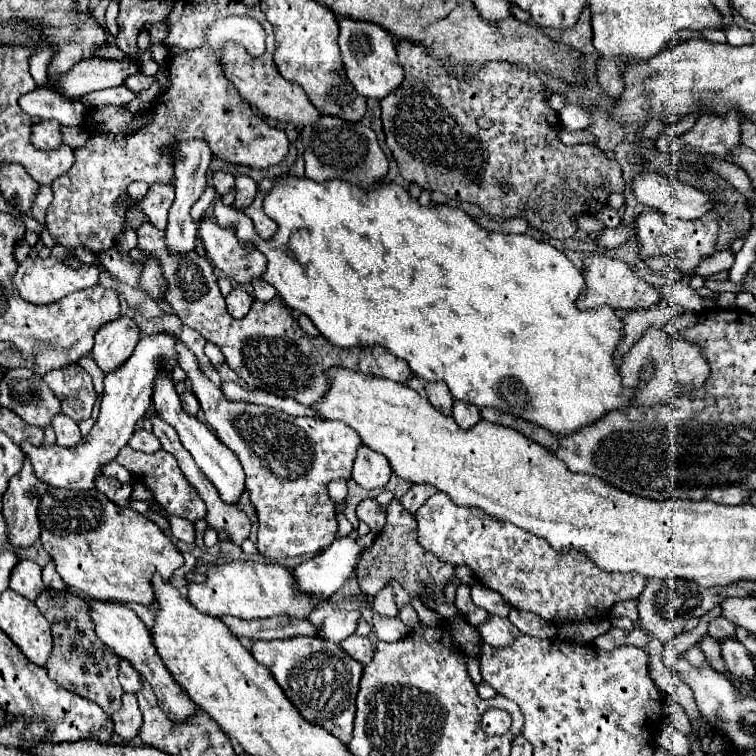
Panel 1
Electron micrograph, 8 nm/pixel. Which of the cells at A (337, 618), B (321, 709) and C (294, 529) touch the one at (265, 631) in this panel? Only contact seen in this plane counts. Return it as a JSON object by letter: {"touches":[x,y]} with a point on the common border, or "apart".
{"A":{"touches":[315,625]},"B":{"touches":[285,637]},"C":"apart"}

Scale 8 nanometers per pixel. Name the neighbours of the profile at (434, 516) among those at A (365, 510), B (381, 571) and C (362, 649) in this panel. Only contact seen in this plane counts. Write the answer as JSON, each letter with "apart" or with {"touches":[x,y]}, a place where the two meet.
{"A":"apart","B":{"touches":[427,549]},"C":"apart"}

